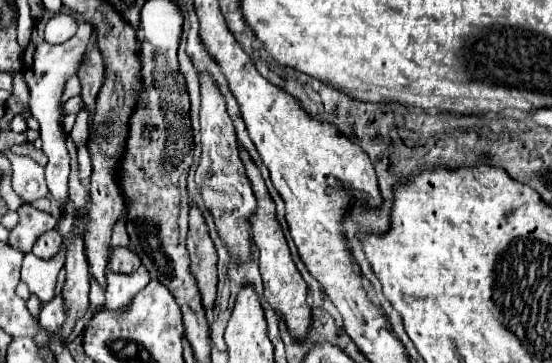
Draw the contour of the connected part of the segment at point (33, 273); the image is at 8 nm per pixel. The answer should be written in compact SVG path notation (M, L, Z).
M61 245L61 251L49 261L39 259L33 253L29 253L23 261L21 279L29 285L31 293L39 297L41 305L49 303L55 297L55 281L57 281L57 273L63 267L63 261L65 261L63 257L65 257L65 247Z

